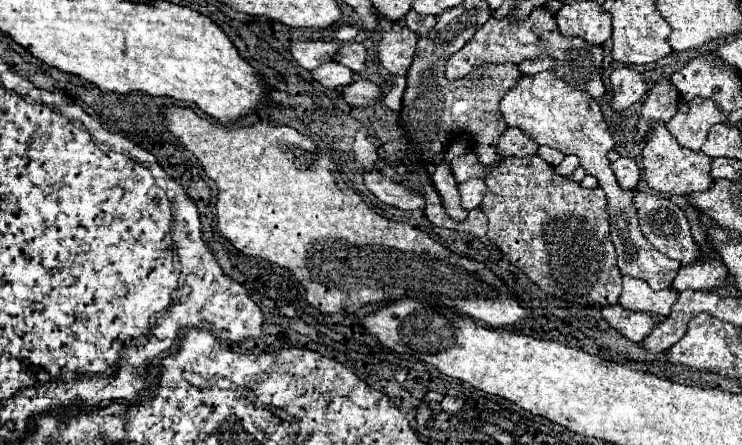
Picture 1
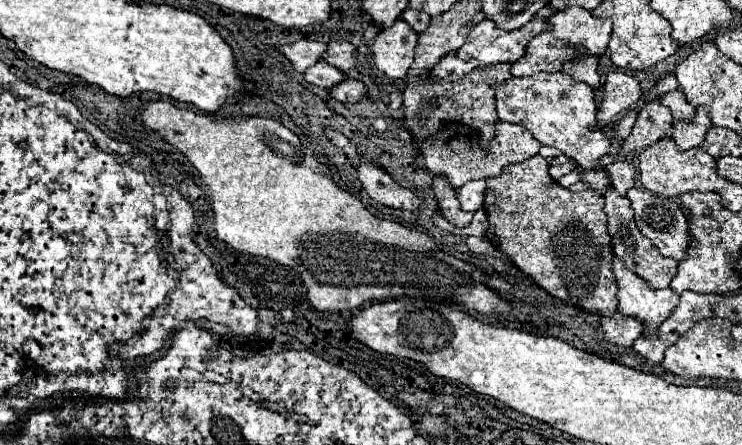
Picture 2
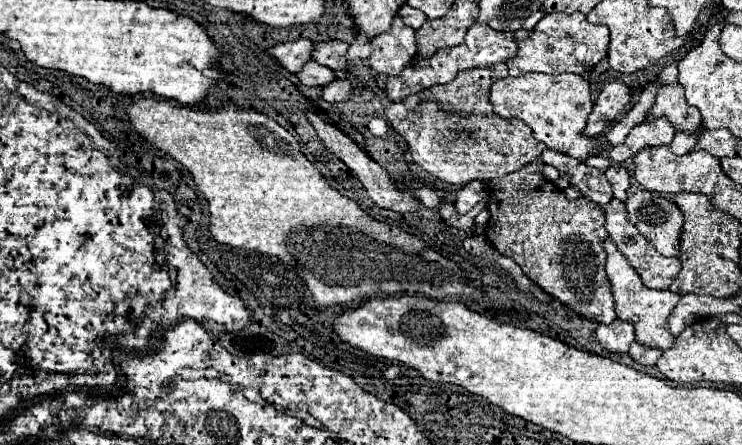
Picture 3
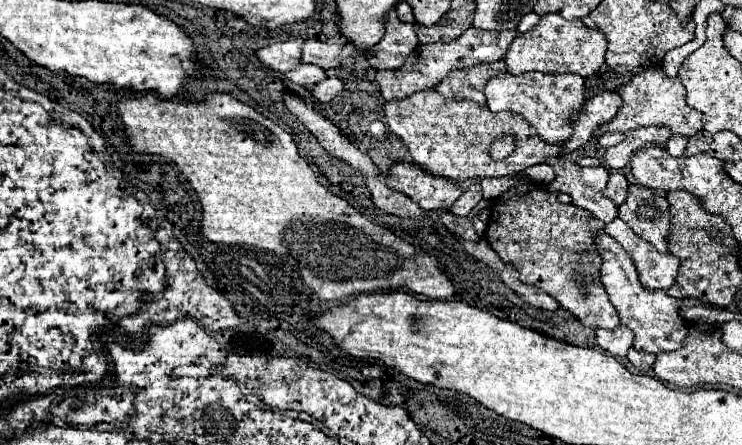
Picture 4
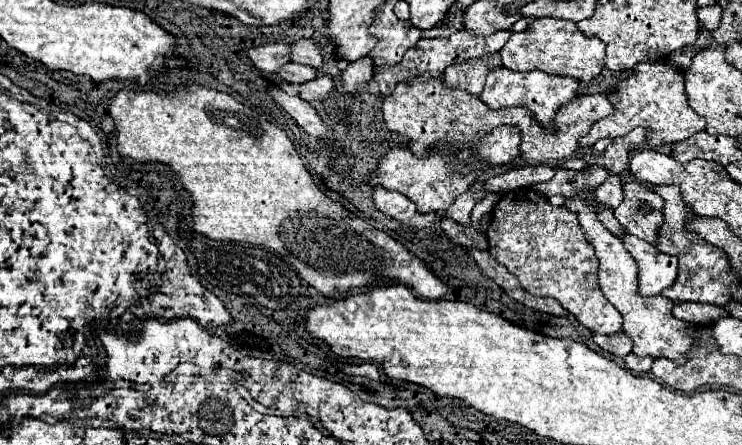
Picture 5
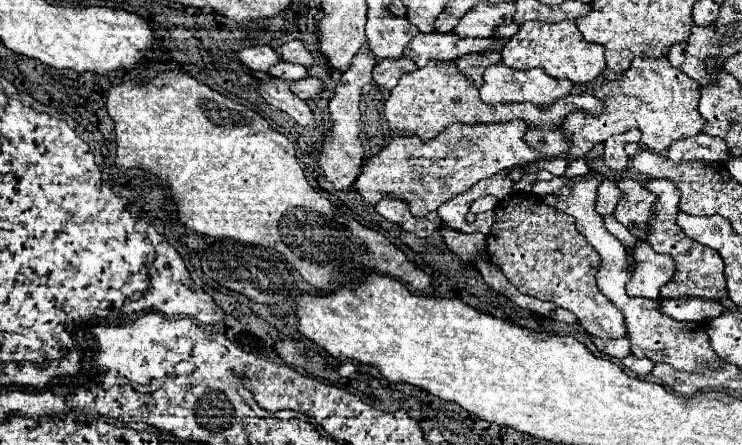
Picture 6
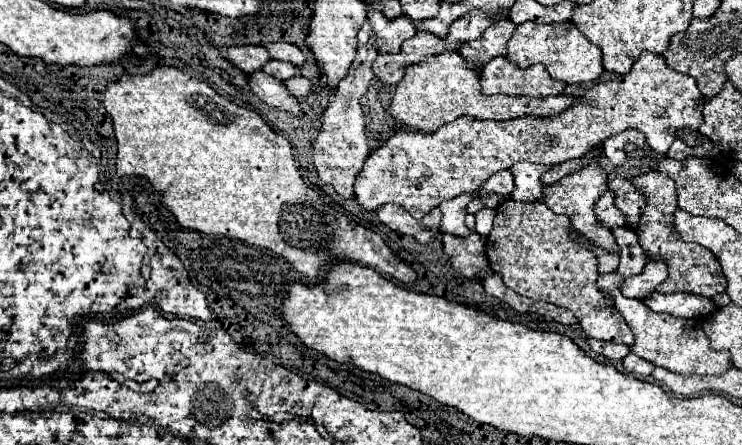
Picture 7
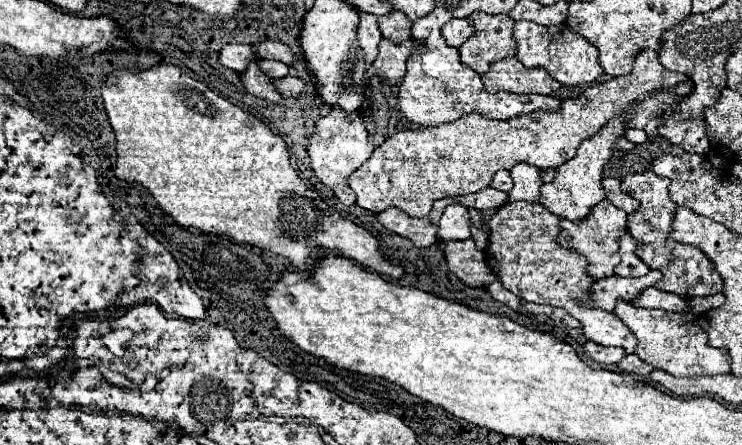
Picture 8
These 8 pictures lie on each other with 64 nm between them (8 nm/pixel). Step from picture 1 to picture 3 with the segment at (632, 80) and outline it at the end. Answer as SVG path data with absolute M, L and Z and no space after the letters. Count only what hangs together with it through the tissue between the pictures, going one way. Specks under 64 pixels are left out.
M612 80L610 84L606 84L602 94L594 102L594 108L588 116L588 124L584 128L584 134L586 136L598 136L612 122L616 122L622 114L622 108L628 106L632 100L632 96L628 92L630 92L630 88L620 80Z

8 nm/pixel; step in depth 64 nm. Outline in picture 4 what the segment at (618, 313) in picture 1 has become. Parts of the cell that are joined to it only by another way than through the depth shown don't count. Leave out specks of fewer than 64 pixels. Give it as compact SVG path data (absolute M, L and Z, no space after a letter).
M622 324L614 330L596 330L596 344L612 356L626 356L632 348L632 342L632 330L624 328Z

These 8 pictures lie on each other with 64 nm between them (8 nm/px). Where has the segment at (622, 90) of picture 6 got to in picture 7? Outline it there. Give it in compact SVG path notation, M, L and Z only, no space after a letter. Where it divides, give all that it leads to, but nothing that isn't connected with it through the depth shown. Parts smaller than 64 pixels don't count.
M642 52L628 74L594 84L572 108L556 116L522 116L504 122L458 118L440 126L434 134L396 132L384 146L368 156L356 174L356 202L366 210L378 210L392 202L414 218L424 218L440 202L480 190L492 174L512 168L516 162L528 160L558 166L584 156L592 146L628 128L644 132L648 146L658 154L666 154L676 140L676 136L668 132L670 128L698 130L702 124L698 96L700 92L692 76L670 70L660 54Z

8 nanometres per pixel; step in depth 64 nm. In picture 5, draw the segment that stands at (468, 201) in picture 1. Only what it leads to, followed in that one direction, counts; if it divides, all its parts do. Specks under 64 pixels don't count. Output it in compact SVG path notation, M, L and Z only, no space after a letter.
M476 182L472 184L472 188L464 194L460 194L444 212L446 218L450 220L456 220L464 226L470 226L470 210L474 208L474 204L480 200L480 196L486 192L484 182Z

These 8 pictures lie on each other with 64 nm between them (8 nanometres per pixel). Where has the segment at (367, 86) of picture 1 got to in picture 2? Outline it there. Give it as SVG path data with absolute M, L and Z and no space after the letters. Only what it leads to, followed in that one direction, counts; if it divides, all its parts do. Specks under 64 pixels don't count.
M346 78L340 84L336 84L336 88L330 88L330 96L338 102L346 102L346 104L354 104L358 100L362 100L366 96L366 88L362 82Z

